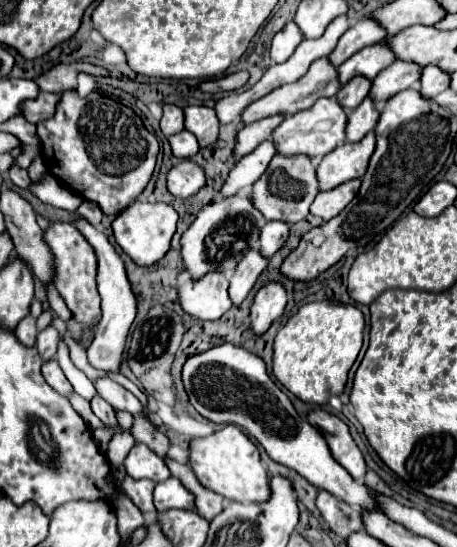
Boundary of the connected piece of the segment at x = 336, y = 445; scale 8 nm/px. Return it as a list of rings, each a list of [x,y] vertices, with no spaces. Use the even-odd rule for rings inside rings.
[[[321,408],[311,410],[307,414],[307,422],[313,424],[317,430],[321,430],[323,438],[327,440],[327,446],[333,454],[333,458],[359,482],[363,482],[365,476],[365,460],[361,450],[357,448],[355,440],[349,434],[349,428],[343,420],[339,420],[335,414],[329,414]]]

